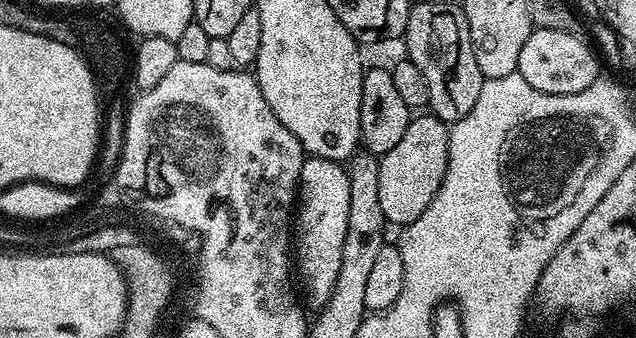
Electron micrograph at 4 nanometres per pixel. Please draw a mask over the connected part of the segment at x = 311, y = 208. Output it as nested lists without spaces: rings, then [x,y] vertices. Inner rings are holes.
[[[308,156],[301,167],[297,212],[293,217],[293,265],[315,307],[326,305],[341,271],[341,251],[349,227],[349,175],[340,162]]]

